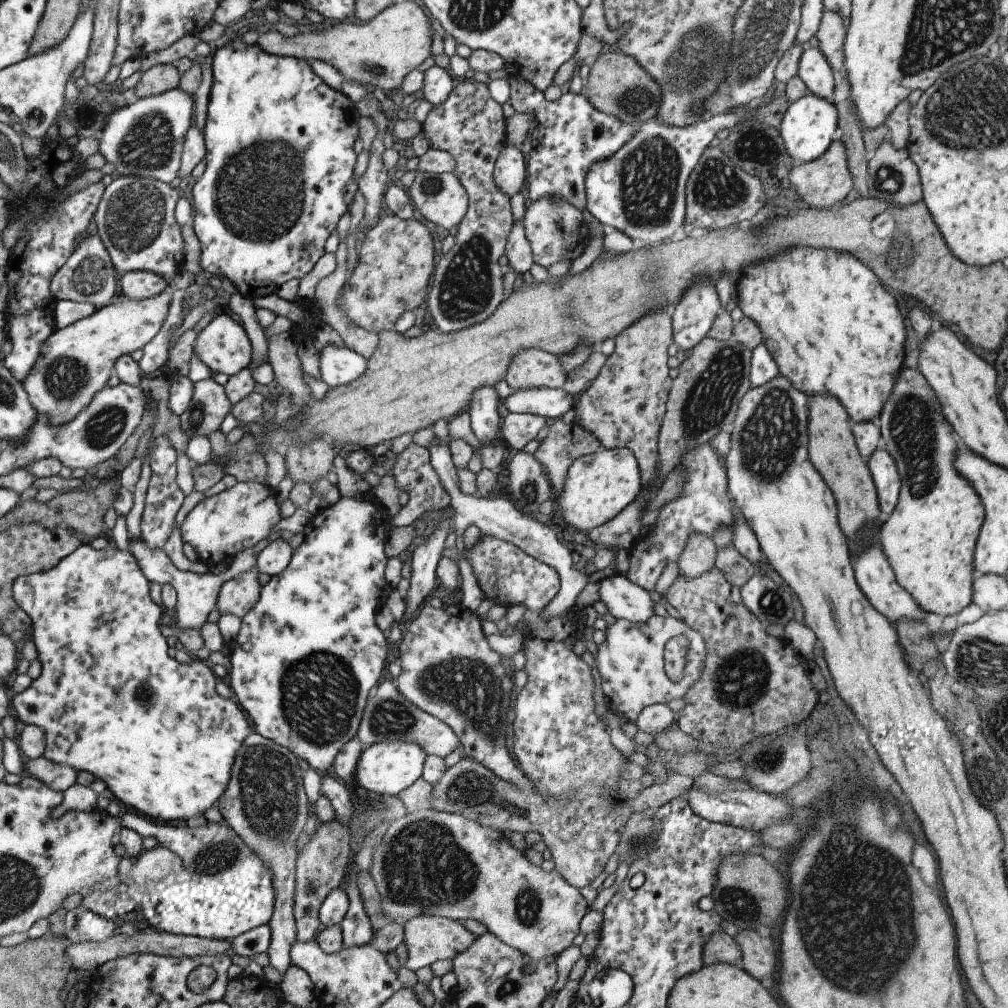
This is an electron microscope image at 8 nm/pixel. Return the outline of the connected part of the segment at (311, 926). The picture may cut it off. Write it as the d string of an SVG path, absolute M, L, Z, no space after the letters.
M331 820L322 823L316 829L307 843L297 855L295 861L294 893L292 898L292 915L295 923L295 936L299 942L314 940L321 929L318 910L323 899L333 888L339 887L349 868L349 842L343 828Z

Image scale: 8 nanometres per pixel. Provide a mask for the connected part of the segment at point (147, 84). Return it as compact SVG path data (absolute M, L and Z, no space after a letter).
M157 64L140 74L140 79L134 86L137 98L161 94L179 84L180 75L175 64Z

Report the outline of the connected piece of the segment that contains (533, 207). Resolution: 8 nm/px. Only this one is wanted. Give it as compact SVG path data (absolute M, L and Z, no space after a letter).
M543 196L525 208L523 221L523 234L529 241L533 263L547 268L555 262L575 260L581 256L586 245L588 230L583 214L569 202L557 196Z

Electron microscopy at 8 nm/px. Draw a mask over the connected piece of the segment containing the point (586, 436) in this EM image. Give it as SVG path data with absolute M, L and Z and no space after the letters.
M560 417L549 423L547 435L538 444L533 456L545 468L544 472L554 493L559 493L573 460L595 452L599 446L593 435L583 430L574 420L565 424Z

